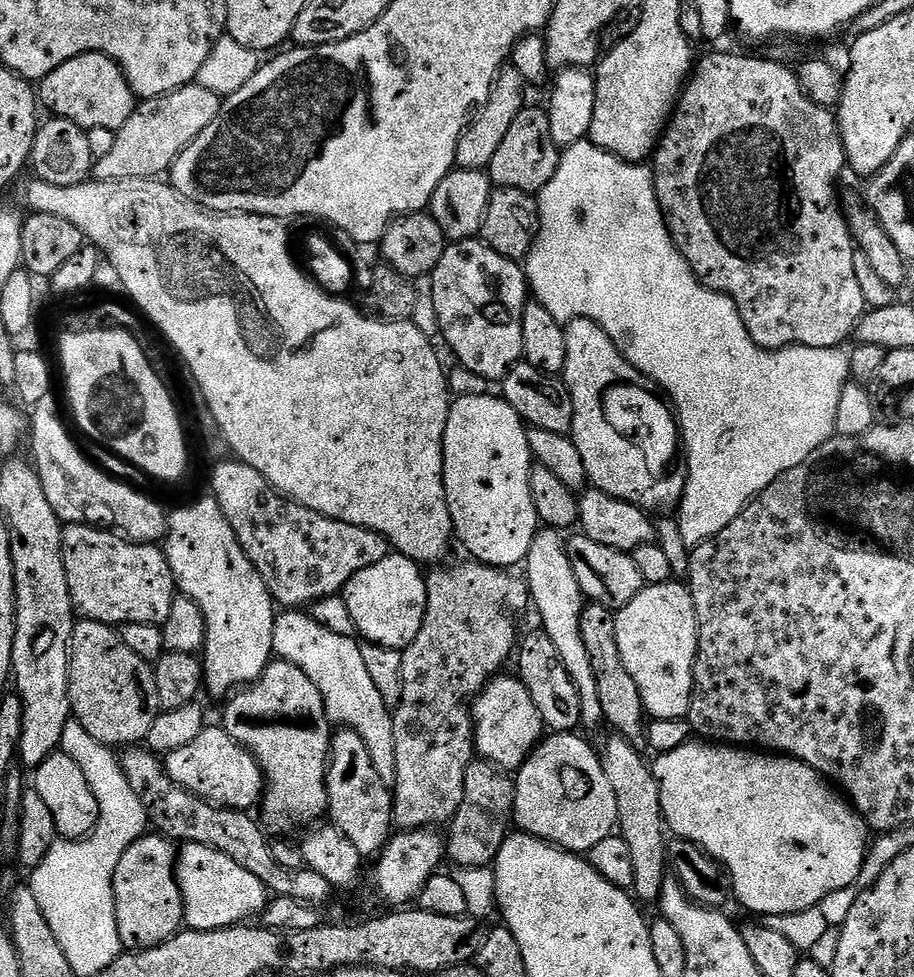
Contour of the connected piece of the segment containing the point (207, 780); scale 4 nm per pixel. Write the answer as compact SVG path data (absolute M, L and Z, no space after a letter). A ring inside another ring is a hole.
M205 726L202 734L194 738L194 742L189 742L187 746L163 757L162 767L177 788L193 792L195 796L216 805L217 808L248 812L255 804L257 807L261 803L266 787L264 772L256 757L251 756L238 742L234 742L234 738L226 734L223 726Z

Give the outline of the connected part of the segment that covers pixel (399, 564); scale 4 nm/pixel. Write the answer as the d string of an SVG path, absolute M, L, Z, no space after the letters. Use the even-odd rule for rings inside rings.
M390 554L366 570L358 570L342 593L357 633L378 646L403 650L418 638L426 614L426 576L409 556ZM421 572L421 573L420 573Z

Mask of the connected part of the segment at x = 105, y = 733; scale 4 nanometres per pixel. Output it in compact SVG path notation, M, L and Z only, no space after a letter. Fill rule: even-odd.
M77 619L72 626L72 642L68 646L68 701L72 703L72 716L100 744L136 746L150 734L154 718L162 711L158 690L154 686L153 665L147 664L130 646L122 642L113 625L97 620Z

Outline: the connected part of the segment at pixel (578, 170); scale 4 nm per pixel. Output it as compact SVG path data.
M591 139L579 140L577 144L571 144L569 148L563 149L558 170L554 174L554 178L550 178L548 185L538 193L538 203L540 206L540 228L536 232L536 241L532 243L532 249L528 251L528 259L522 264L531 295L542 306L546 306L546 310L550 310L550 314L554 314L554 318L558 318L561 322L581 318L594 321L601 333L607 339L608 336L612 339L611 347L613 349L616 347L642 375L649 376L657 384L655 387L670 401L678 421L682 452L686 457L688 469L688 481L684 487L684 496L678 505L678 519L682 530L682 539L686 541L686 546L689 550L697 548L702 542L714 538L714 534L726 530L726 526L730 526L730 522L734 522L734 518L738 518L744 505L755 500L759 492L766 490L766 486L770 486L770 482L774 482L774 478L786 474L786 470L794 470L794 466L798 466L798 462L806 462L806 458L810 458L810 454L814 454L814 450L818 450L818 446L822 446L836 435L838 398L842 396L842 390L850 382L849 353L843 347L793 346L775 350L759 348L750 338L750 334L738 314L736 303L726 294L705 286L690 270L686 258L680 253L671 234L668 233L664 215L656 201L656 183L652 177L652 169L643 163L629 164L628 161L619 160L618 157L596 147Z

